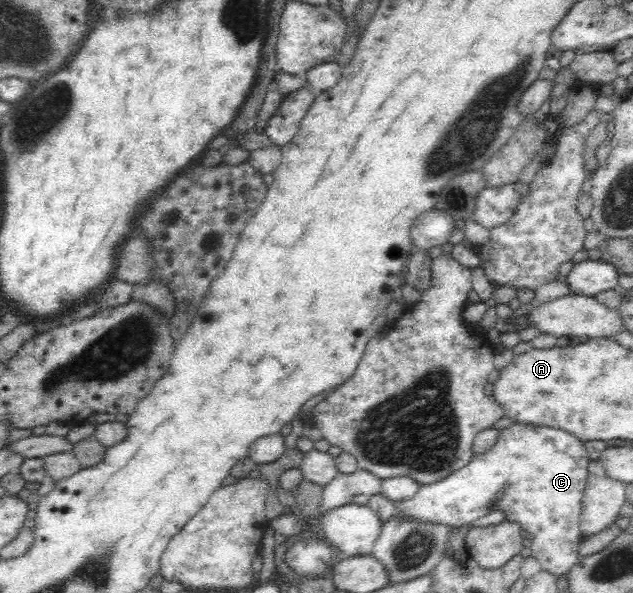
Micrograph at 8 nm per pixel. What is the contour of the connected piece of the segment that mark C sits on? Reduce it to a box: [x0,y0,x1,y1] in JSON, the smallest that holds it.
[394,422,591,577]

